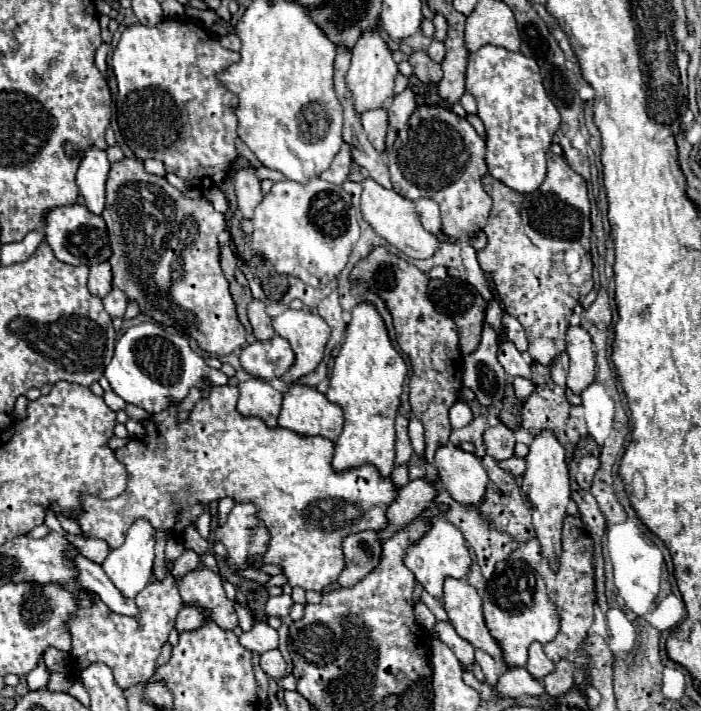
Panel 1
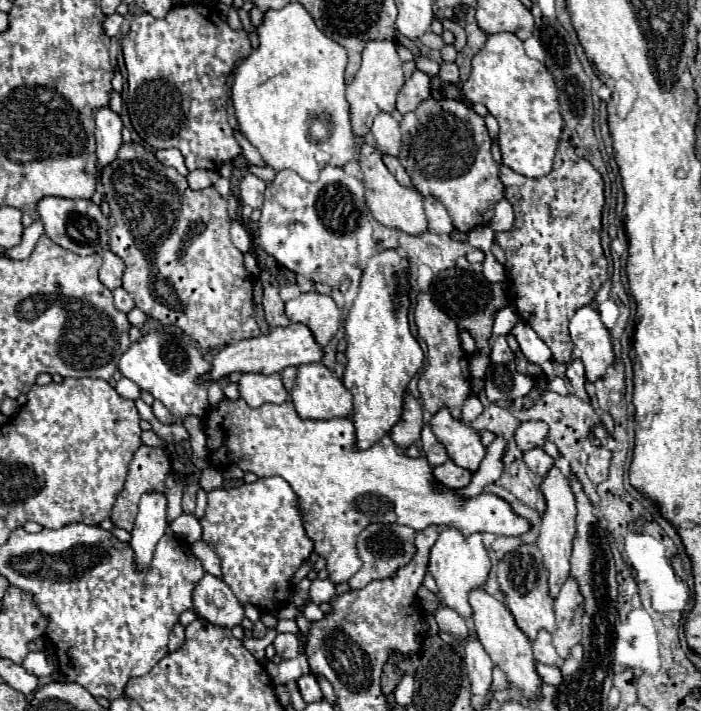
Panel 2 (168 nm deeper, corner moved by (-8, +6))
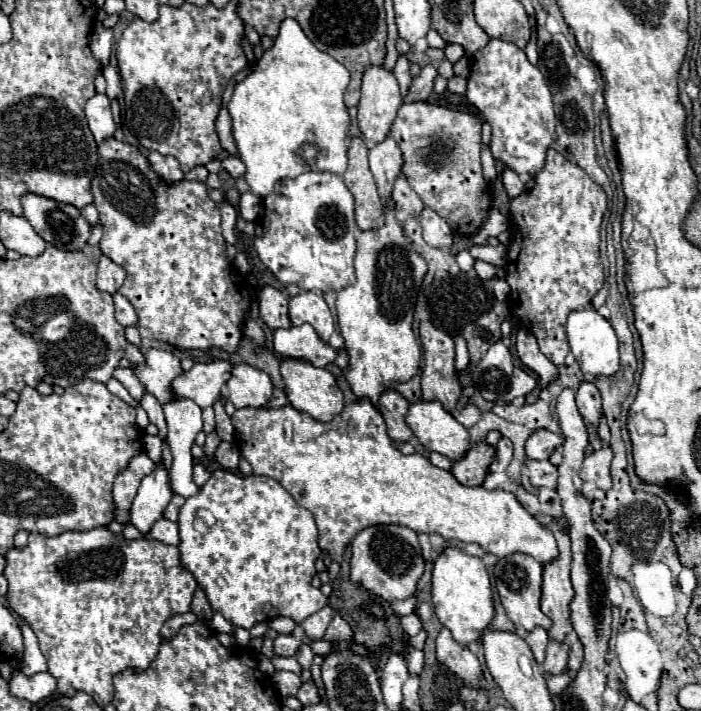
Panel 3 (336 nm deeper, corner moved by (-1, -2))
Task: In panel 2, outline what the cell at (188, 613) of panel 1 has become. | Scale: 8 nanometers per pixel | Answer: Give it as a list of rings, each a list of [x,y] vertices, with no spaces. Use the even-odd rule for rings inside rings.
[[[206,574],[194,588],[192,594],[194,602],[194,612],[214,624],[214,626],[224,626],[224,628],[234,628],[236,624],[242,622],[244,610],[238,598],[232,594],[232,590],[216,576]]]

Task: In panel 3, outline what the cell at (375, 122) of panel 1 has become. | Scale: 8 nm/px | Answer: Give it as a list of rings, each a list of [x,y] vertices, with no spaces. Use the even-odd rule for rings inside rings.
[[[387,136],[381,144],[373,146],[369,150],[369,164],[383,202],[385,224],[359,234],[355,256],[357,282],[337,294],[337,320],[345,338],[345,350],[351,358],[347,382],[357,398],[369,398],[377,406],[381,392],[393,382],[411,380],[419,370],[421,344],[413,334],[413,312],[421,282],[427,274],[427,262],[413,248],[395,216],[397,208],[391,190],[403,168],[397,142]]]

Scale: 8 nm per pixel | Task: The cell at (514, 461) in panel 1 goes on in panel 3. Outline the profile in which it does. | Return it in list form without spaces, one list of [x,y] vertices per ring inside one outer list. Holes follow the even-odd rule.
[[[527,460],[525,462],[527,466],[527,474],[529,474],[529,480],[533,486],[547,486],[551,490],[555,490],[557,486],[557,468],[549,462],[549,460]]]

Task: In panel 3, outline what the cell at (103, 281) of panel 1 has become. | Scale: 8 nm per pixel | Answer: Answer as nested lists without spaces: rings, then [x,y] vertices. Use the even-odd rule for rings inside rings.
[[[101,256],[99,258],[99,270],[97,270],[97,288],[109,294],[115,294],[125,280],[125,270],[115,264],[111,258]]]

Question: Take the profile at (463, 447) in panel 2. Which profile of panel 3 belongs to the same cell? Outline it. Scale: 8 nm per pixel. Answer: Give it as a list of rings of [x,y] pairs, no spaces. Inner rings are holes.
[[[419,400],[409,406],[407,424],[419,442],[451,460],[459,460],[471,448],[469,432],[439,402]]]

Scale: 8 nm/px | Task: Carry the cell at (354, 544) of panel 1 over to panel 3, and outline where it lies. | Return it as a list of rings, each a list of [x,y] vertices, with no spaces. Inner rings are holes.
[[[397,524],[369,526],[353,538],[351,548],[353,548],[353,558],[351,558],[353,582],[359,582],[371,594],[383,596],[387,602],[405,600],[417,592],[417,582],[425,570],[425,560],[421,556],[417,534],[411,528]]]

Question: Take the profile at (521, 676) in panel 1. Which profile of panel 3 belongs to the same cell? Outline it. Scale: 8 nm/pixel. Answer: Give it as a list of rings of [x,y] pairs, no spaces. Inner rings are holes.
[[[563,672],[559,676],[545,676],[545,680],[547,680],[547,688],[551,694],[561,694],[571,684],[573,678],[567,672]]]

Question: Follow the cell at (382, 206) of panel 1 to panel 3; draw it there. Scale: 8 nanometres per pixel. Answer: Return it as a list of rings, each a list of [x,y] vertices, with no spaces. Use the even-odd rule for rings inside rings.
[[[353,136],[349,142],[349,168],[343,174],[343,182],[355,198],[355,222],[361,230],[379,228],[379,224],[383,224],[383,206],[369,170],[367,152],[369,148],[363,138]]]

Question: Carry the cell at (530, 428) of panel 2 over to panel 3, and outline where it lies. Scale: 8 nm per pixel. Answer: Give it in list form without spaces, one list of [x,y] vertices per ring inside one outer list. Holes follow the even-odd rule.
[[[537,430],[529,436],[527,444],[525,444],[525,452],[527,452],[527,458],[533,458],[533,460],[549,460],[549,456],[555,452],[557,446],[563,444],[563,436],[561,434],[555,434],[551,430]]]

